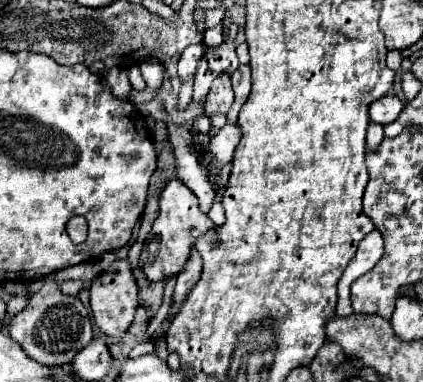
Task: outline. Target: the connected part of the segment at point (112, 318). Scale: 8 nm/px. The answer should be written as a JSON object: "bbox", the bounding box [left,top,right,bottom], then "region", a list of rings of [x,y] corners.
{"bbox":[90,259,140,339],"region":[[[120,259],[114,261],[104,275],[94,279],[92,289],[90,289],[90,305],[92,305],[92,311],[94,311],[94,321],[104,335],[110,335],[110,337],[116,337],[116,339],[122,339],[126,335],[126,331],[132,325],[134,313],[140,307],[138,285],[132,277],[132,269],[130,269],[128,261],[120,261]]]}

